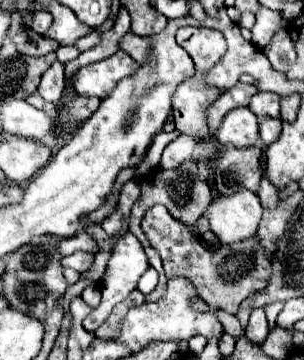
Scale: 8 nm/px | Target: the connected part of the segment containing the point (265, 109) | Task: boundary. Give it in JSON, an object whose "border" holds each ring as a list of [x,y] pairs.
{"border":[[[258,92],[258,94],[252,96],[248,108],[250,108],[258,118],[264,118],[264,116],[280,118],[278,100],[280,100],[280,96],[274,94],[274,92]]]}

